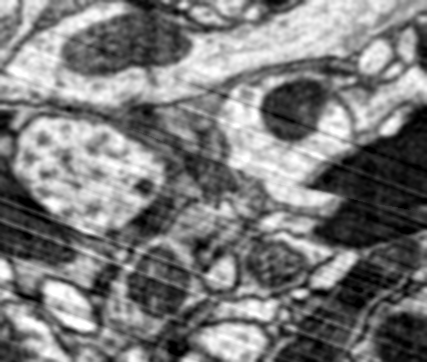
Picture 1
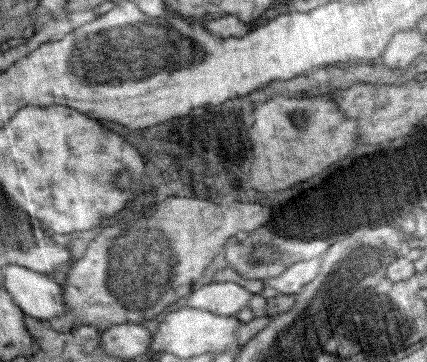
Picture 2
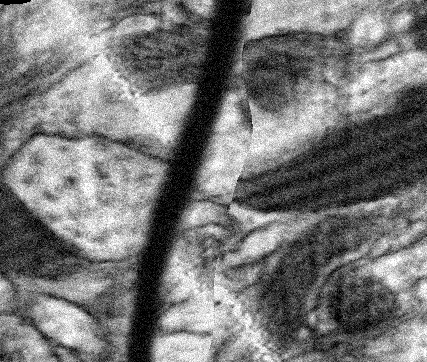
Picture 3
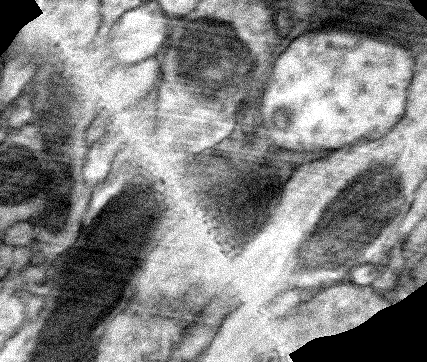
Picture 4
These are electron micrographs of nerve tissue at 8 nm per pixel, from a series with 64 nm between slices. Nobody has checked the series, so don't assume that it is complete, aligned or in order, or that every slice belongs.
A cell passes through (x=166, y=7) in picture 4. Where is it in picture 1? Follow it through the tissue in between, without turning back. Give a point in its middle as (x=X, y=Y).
(x=133, y=361)

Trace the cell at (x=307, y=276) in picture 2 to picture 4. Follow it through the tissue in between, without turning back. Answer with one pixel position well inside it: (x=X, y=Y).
(x=98, y=156)

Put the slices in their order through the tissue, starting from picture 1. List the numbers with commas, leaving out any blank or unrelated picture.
1, 3, 2, 4

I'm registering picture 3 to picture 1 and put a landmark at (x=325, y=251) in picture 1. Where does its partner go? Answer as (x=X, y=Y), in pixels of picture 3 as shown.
(x=260, y=215)

